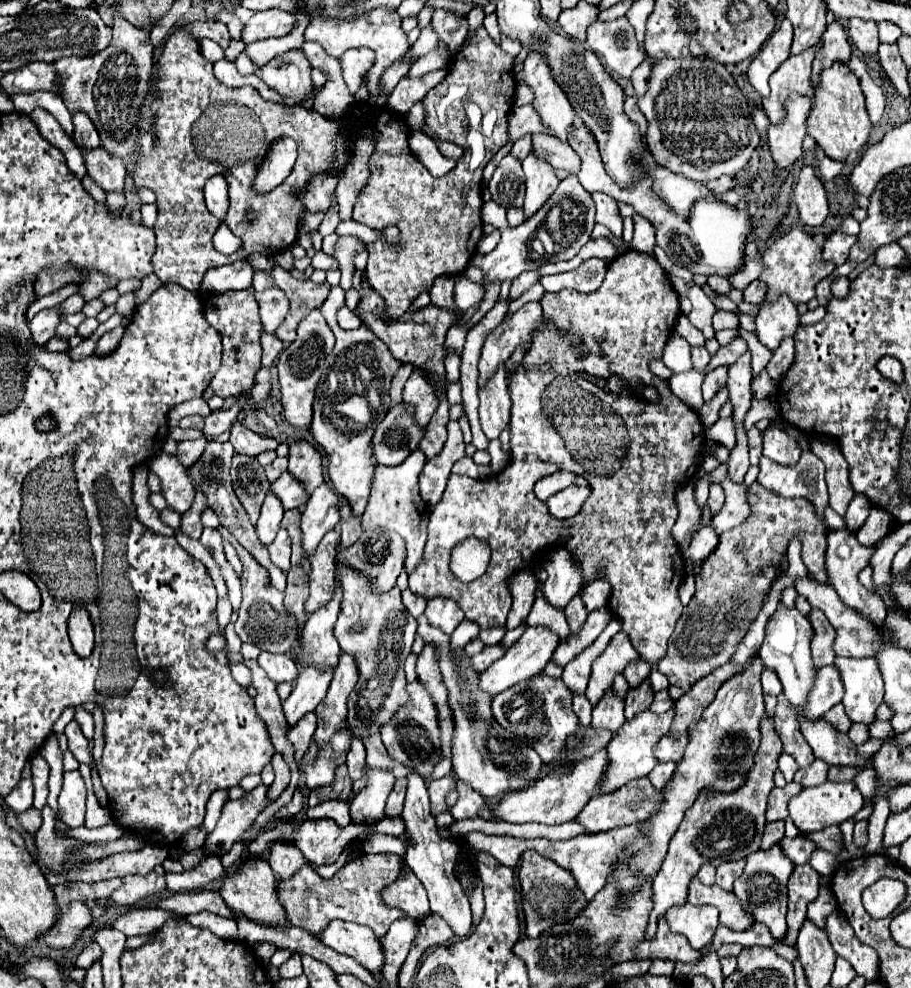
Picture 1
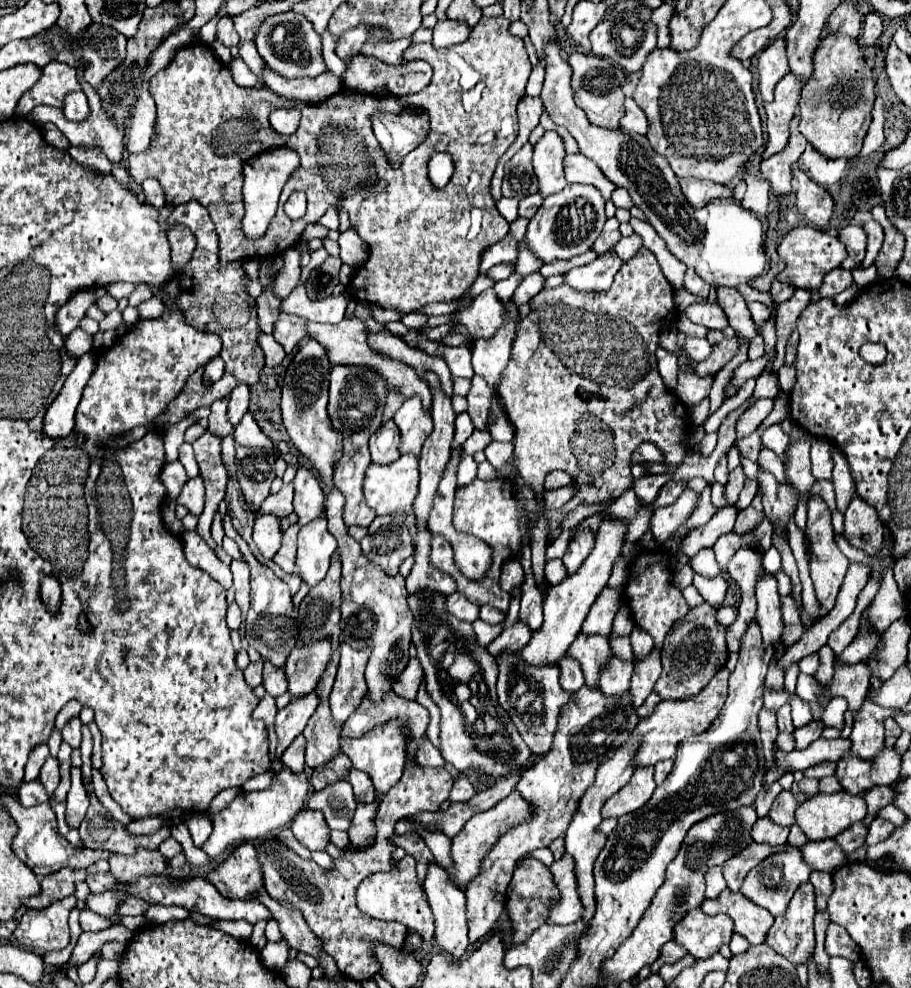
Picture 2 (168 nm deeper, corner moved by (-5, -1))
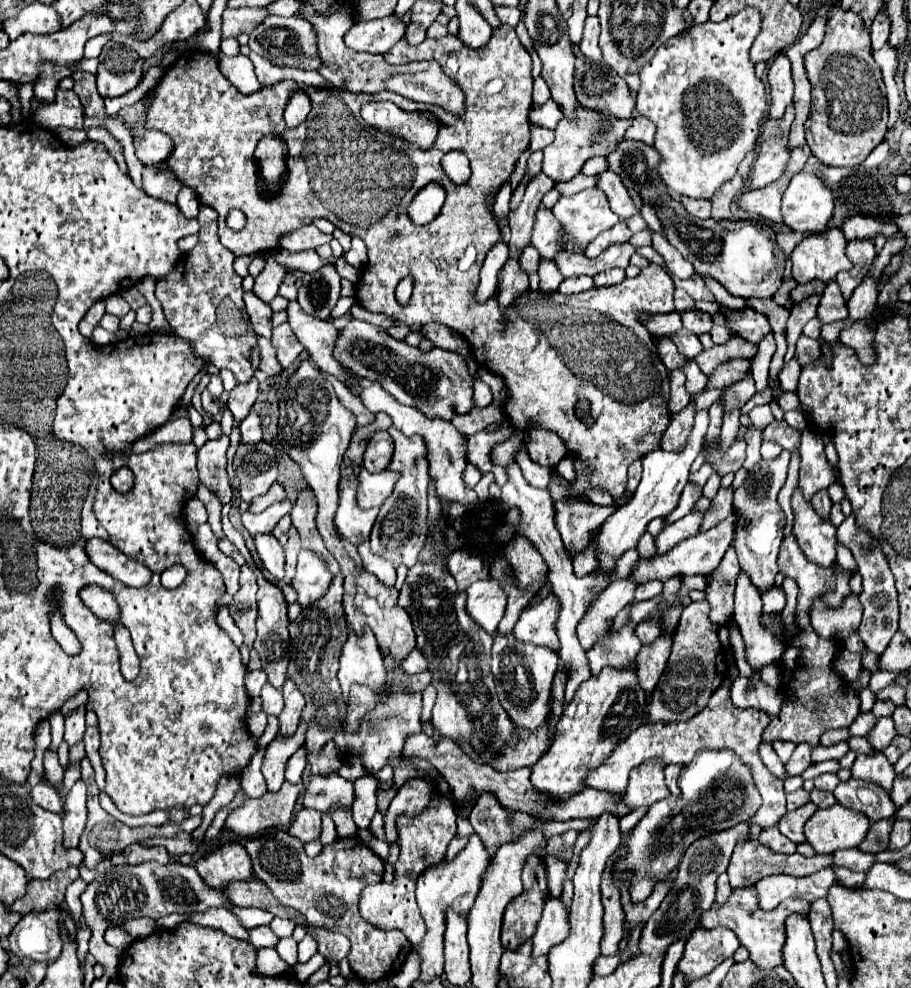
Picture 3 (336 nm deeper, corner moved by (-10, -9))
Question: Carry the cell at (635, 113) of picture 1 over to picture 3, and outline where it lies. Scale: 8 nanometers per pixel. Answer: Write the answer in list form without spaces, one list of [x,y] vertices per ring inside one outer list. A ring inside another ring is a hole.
[[[637,116],[633,120],[633,126],[627,130],[625,138],[629,140],[637,140],[637,142],[645,142],[645,144],[653,144],[653,136],[655,136],[655,126],[649,118],[645,116]]]

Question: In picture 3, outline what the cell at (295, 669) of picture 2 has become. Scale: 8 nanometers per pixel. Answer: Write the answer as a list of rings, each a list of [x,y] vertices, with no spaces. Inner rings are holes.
[[[287,680],[283,686],[283,700],[285,700],[285,706],[283,706],[283,712],[279,714],[279,736],[293,736],[301,720],[305,698],[297,690],[297,686],[291,680]]]

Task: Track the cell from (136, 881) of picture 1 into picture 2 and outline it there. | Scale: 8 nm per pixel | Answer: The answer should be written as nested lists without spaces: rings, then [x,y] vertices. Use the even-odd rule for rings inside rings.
[[[138,850],[134,856],[112,856],[112,876],[122,884],[132,884],[136,878],[146,874],[162,874],[166,870],[164,856],[158,850]]]

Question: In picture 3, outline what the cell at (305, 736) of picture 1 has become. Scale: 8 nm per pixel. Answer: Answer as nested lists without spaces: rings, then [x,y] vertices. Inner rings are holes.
[[[299,748],[287,762],[287,768],[285,768],[285,780],[287,782],[301,782],[301,776],[303,776],[303,770],[307,766],[307,750],[305,748]]]

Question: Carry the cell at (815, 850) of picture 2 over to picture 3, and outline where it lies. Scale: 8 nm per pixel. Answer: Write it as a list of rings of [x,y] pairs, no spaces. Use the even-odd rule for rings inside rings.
[[[849,848],[849,850],[837,850],[837,854],[833,854],[833,862],[835,866],[845,866],[853,872],[867,872],[869,866],[873,866],[875,856],[865,854],[859,848]]]

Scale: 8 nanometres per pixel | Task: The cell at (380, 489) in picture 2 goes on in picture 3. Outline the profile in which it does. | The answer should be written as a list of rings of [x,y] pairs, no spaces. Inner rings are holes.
[[[367,470],[359,472],[359,486],[357,486],[357,504],[367,510],[373,506],[381,506],[385,498],[393,492],[393,486],[397,484],[397,472],[377,472],[371,474]]]

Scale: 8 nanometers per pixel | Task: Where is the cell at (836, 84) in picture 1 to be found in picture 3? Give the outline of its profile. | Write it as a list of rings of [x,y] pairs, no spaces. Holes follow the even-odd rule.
[[[835,10],[835,14],[827,20],[825,38],[821,46],[805,54],[805,70],[807,78],[813,86],[811,90],[811,116],[809,116],[809,132],[813,142],[809,148],[813,156],[827,166],[859,166],[877,144],[883,142],[887,132],[887,98],[885,98],[885,84],[881,78],[881,68],[875,64],[871,54],[869,32],[859,14],[851,10]]]

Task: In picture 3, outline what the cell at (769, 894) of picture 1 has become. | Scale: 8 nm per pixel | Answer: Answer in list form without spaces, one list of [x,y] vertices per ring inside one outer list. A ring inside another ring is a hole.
[[[825,868],[817,874],[795,878],[795,876],[767,876],[761,878],[755,888],[759,896],[759,906],[763,910],[777,908],[787,898],[803,898],[807,902],[815,902],[819,898],[825,898],[829,892],[829,886],[837,882],[833,868]]]

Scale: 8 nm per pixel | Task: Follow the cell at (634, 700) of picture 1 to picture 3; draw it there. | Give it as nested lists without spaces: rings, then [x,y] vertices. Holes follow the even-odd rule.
[[[659,636],[649,646],[645,644],[641,646],[641,654],[637,654],[637,676],[647,696],[651,696],[655,684],[659,682],[667,666],[669,654],[671,654],[671,638],[665,638],[665,636]]]

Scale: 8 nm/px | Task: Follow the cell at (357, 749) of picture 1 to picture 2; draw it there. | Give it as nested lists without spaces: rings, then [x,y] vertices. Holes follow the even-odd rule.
[[[352,770],[350,776],[348,776],[348,782],[352,784],[354,788],[354,796],[358,802],[372,802],[376,796],[372,794],[374,792],[374,786],[368,778],[368,774],[364,772],[358,772],[358,770]]]

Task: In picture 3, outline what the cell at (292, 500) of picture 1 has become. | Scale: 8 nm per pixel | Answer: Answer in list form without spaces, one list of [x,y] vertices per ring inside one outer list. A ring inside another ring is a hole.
[[[283,500],[283,502],[271,504],[267,510],[259,512],[259,514],[245,512],[245,514],[243,514],[243,526],[245,526],[245,530],[247,530],[251,536],[271,534],[271,530],[275,528],[275,524],[277,524],[285,514],[289,514],[291,508],[293,508],[293,504],[291,504],[289,500]]]

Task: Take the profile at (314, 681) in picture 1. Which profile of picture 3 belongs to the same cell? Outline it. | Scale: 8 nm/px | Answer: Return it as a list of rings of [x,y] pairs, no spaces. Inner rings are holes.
[[[301,722],[293,736],[275,738],[267,746],[263,766],[261,766],[261,772],[263,772],[263,778],[267,784],[267,792],[277,792],[281,788],[281,784],[285,782],[285,778],[283,778],[285,764],[291,758],[291,754],[297,752],[305,744],[305,730],[307,730],[307,726],[305,726],[305,722]]]

